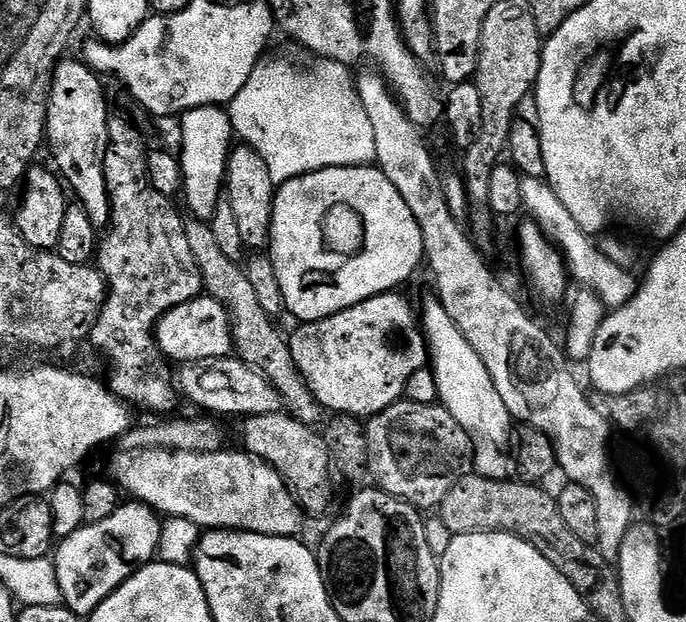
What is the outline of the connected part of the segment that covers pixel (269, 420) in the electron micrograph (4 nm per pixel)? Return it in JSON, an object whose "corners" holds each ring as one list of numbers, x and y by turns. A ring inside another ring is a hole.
{"corners":[[283,411,250,416,243,421,243,451,268,463,286,482,301,509,309,517,324,516,332,504,334,465,323,435,315,427,298,422]]}

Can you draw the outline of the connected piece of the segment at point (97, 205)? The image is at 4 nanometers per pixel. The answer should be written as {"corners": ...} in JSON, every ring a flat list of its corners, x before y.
{"corners":[[65,58,56,65,48,94,46,148,47,151,52,151,51,163,62,177,63,183,70,189,71,195,83,206,86,214,90,214,90,222,94,222,98,230,104,230,112,219,104,173,110,109,100,83,101,77,93,72,83,59]]}

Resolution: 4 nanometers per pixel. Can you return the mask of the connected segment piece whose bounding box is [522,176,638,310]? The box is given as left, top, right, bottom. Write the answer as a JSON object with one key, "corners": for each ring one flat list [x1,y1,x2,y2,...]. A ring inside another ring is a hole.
{"corners":[[524,176,522,179,522,198,524,208,529,212,531,219,540,227,541,232,548,237,549,241,558,249,564,257,565,265,570,273,571,279,588,287,587,291,595,296,605,309,615,310,621,308,630,298,634,298,638,287,638,280,628,273,629,269,622,264,616,264,610,258,606,258,599,243,595,244,593,237,589,233,583,232,574,222,574,217,566,206,554,194,554,190,549,186,547,179,539,180]]}

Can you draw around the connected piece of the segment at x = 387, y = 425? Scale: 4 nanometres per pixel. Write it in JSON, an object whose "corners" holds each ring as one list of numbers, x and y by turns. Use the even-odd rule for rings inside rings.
{"corners":[[401,399,378,415,367,421,368,434,368,471,371,479,378,485,380,491,389,492,400,500,405,500,417,510,424,508,439,509,441,502,450,494,450,486,458,482,474,464,474,449,472,439,458,426,458,422,439,403,415,404]]}

